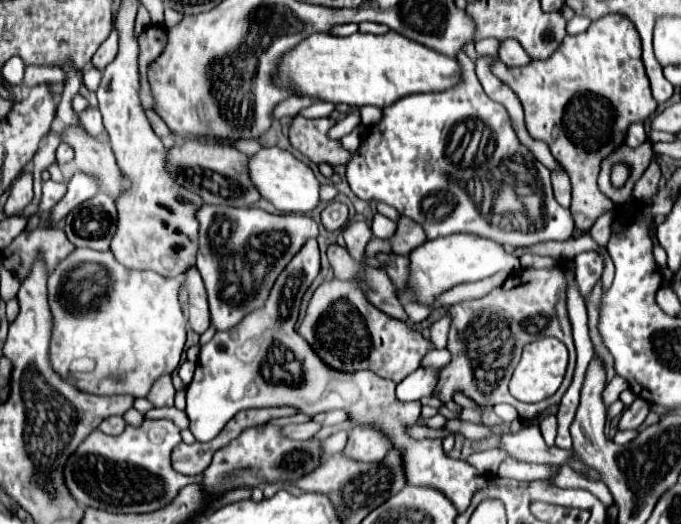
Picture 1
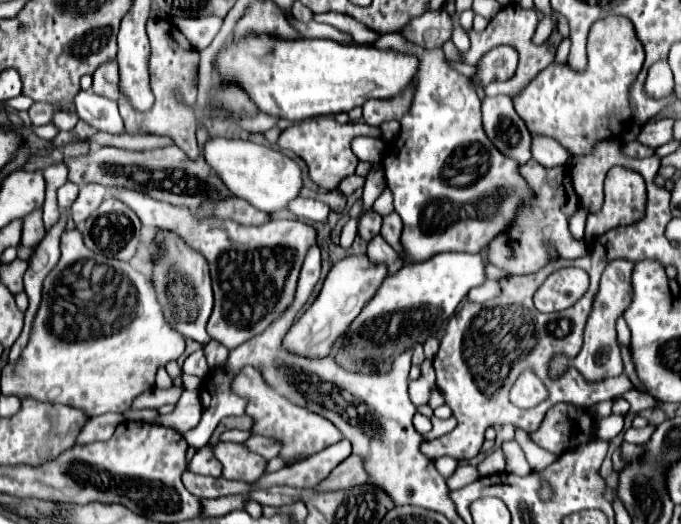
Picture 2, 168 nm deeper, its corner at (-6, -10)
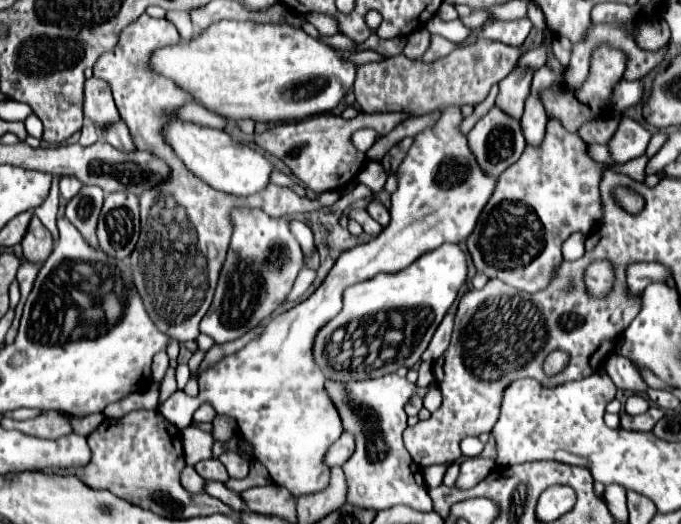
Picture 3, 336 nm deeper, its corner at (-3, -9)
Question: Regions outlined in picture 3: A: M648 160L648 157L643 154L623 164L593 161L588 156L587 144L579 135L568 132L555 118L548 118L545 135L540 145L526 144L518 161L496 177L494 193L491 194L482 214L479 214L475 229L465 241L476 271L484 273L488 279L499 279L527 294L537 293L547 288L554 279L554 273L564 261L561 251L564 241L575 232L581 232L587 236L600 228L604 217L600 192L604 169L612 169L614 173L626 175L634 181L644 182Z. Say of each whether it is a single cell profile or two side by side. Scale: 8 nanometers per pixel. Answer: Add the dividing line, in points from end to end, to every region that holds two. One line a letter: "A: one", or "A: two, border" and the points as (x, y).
A: one

